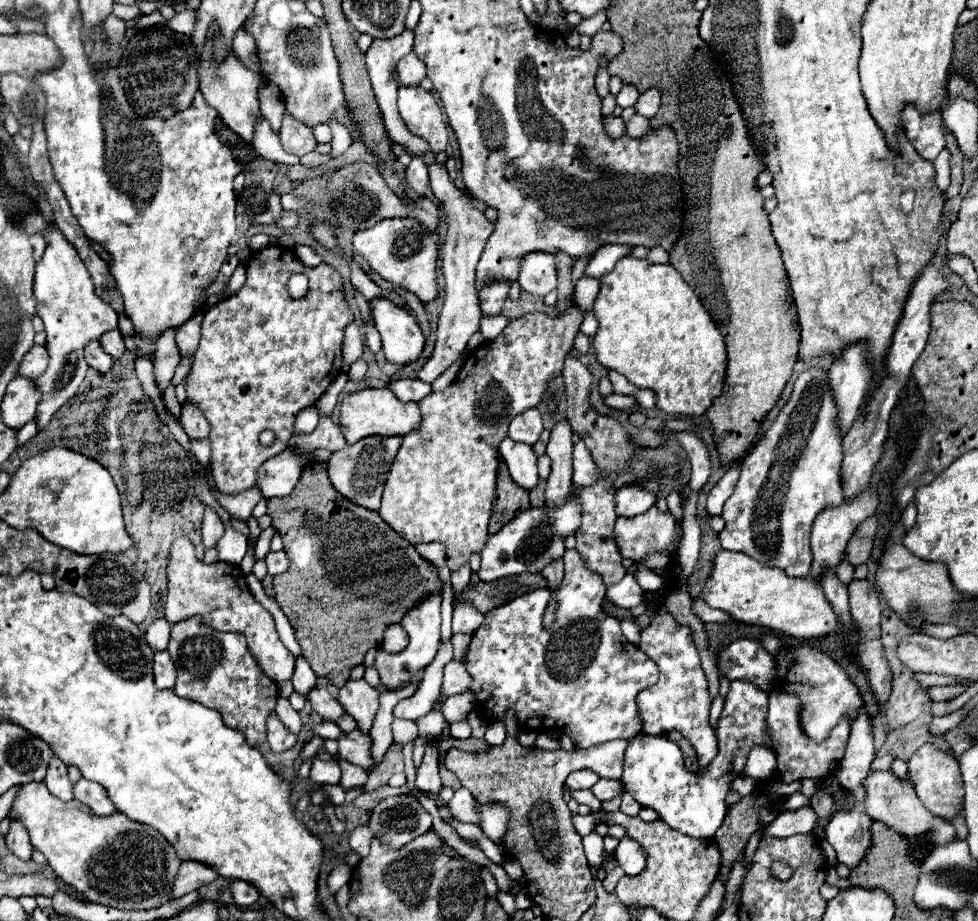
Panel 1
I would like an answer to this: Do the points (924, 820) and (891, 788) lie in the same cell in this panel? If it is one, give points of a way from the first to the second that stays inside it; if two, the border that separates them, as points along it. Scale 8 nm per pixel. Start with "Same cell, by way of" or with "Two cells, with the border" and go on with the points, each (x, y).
Same cell, by way of (907, 804)

